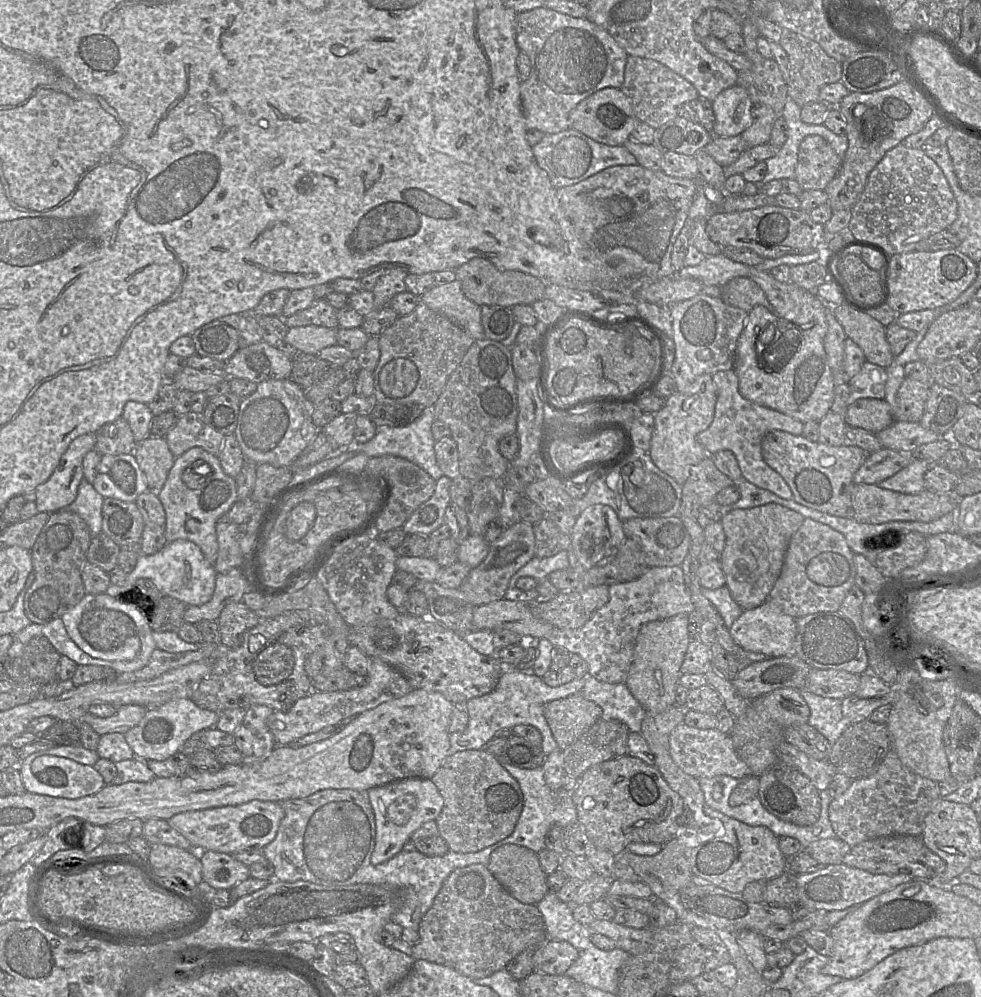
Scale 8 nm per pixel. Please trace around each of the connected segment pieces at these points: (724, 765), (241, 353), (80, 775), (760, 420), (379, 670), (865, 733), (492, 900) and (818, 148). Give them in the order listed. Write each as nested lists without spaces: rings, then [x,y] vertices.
[[[681,723],[671,732],[669,741],[674,762],[682,771],[695,778],[726,775],[742,779],[751,775],[749,767],[738,757],[730,734],[724,734],[717,729],[698,729]]]
[[[264,341],[239,348],[226,361],[224,374],[228,378],[247,379],[256,384],[268,379],[290,377],[292,359]]]
[[[31,754],[18,765],[21,779],[26,792],[57,797],[76,799],[99,792],[104,786],[104,780],[93,766],[83,765],[73,760],[43,755]]]
[[[733,369],[712,374],[712,380],[716,387],[714,418],[710,426],[697,435],[699,443],[709,455],[720,450],[730,450],[736,457],[743,478],[748,482],[783,499],[792,499],[793,495],[787,483],[763,460],[761,442],[765,434],[772,430],[802,435],[803,423],[779,411],[758,405],[742,397],[738,390],[738,377]]]
[[[369,657],[368,682],[365,686],[345,691],[319,692],[297,700],[287,711],[273,711],[267,719],[267,725],[273,734],[277,746],[285,746],[321,729],[336,724],[347,725],[350,719],[372,710],[382,703],[401,698],[414,688],[408,680],[394,667],[379,658]]]
[[[869,719],[850,724],[838,740],[832,745],[829,762],[836,773],[841,773],[851,780],[869,777],[877,772],[891,749],[891,739],[886,723],[874,723]]]
[[[480,863],[451,872],[423,916],[418,932],[419,942],[412,946],[412,957],[415,960],[427,960],[451,967],[471,979],[488,977],[506,968],[513,958],[526,949],[538,947],[547,941],[544,919],[537,906],[524,904],[514,898],[493,876],[487,865]]]
[[[806,136],[798,148],[795,180],[803,191],[824,190],[837,175],[842,161],[824,138]]]

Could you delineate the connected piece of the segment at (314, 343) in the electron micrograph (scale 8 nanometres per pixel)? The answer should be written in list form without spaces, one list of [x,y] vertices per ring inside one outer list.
[[[316,325],[289,328],[284,338],[298,351],[318,355],[318,353],[337,344],[337,329]]]

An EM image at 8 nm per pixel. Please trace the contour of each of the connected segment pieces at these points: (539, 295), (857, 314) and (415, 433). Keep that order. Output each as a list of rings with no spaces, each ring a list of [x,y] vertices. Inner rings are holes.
[[[483,257],[472,258],[455,269],[456,280],[460,282],[463,294],[479,306],[500,305],[513,307],[518,304],[532,305],[545,298],[544,282],[530,274],[515,270],[500,270]]]
[[[842,303],[832,306],[832,313],[846,336],[861,348],[867,362],[883,368],[893,363],[894,355],[886,340],[885,327],[878,320]]]
[[[425,408],[419,418],[407,426],[401,427],[380,427],[375,436],[366,443],[353,444],[348,450],[356,450],[357,453],[364,453],[369,458],[379,457],[383,455],[392,455],[404,458],[426,471],[436,482],[444,476],[442,470],[438,466],[435,454],[436,440],[432,434],[432,423],[435,420],[434,410]]]

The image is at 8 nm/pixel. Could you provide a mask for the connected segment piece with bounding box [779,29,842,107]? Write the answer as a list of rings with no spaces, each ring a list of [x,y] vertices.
[[[783,29],[779,45],[788,55],[789,80],[786,83],[787,95],[800,107],[820,102],[819,92],[826,84],[841,80],[842,63],[830,57],[821,46],[800,34]]]

